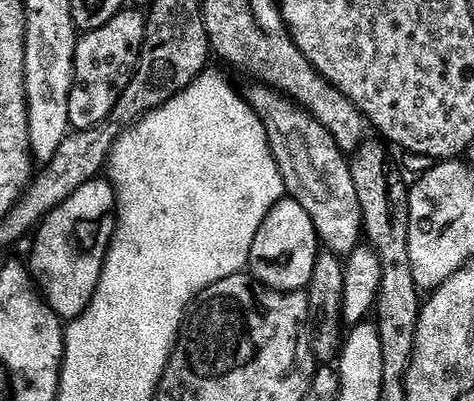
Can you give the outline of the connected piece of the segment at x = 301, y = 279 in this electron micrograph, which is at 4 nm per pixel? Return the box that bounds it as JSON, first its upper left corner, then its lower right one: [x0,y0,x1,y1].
[250,198,321,291]

